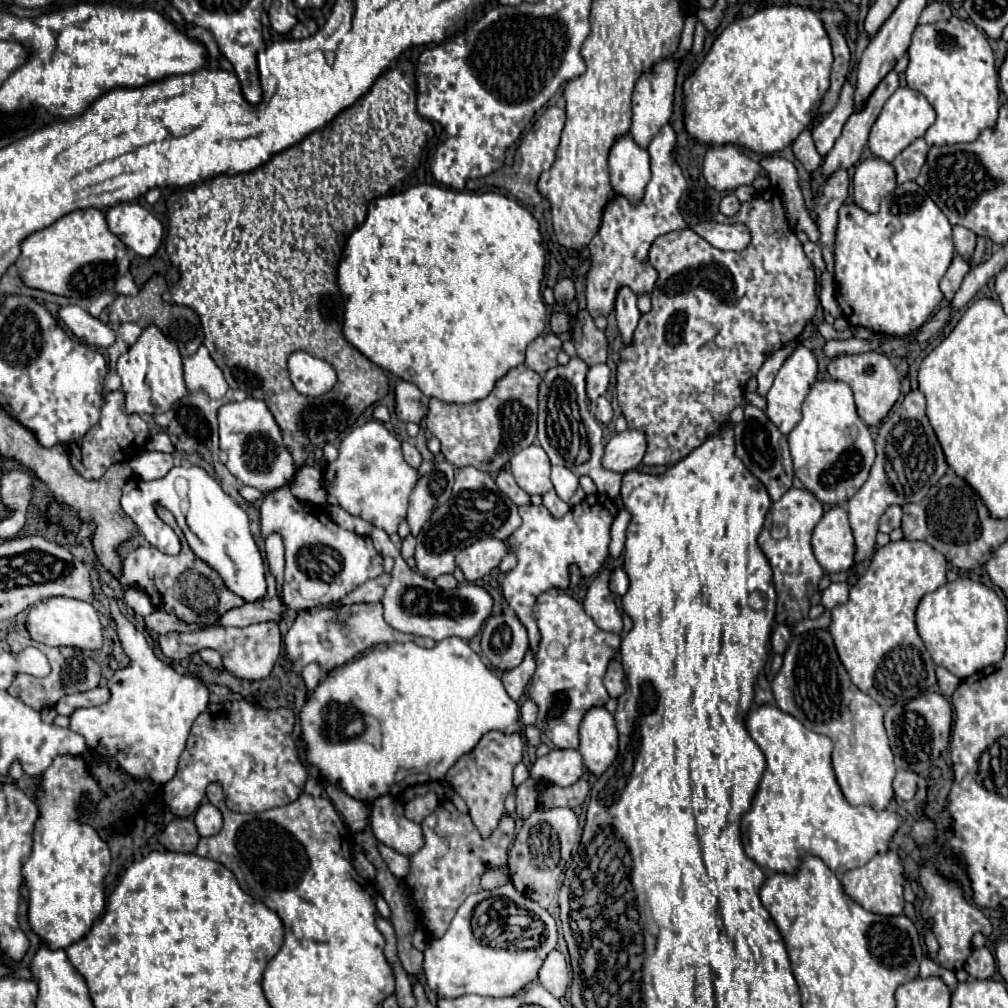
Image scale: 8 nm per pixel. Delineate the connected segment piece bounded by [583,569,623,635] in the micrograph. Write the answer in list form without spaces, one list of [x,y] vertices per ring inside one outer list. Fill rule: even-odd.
[[[603,569],[593,579],[593,583],[587,589],[583,609],[603,631],[619,635],[623,631],[623,621],[621,613],[617,611],[613,593],[609,591],[609,579],[611,579],[611,569]]]

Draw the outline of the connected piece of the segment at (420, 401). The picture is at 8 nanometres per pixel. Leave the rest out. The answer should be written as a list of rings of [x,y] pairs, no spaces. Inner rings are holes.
[[[397,381],[395,385],[395,413],[401,421],[413,421],[421,423],[421,419],[427,413],[429,399],[421,393],[417,385],[411,385],[409,381]]]

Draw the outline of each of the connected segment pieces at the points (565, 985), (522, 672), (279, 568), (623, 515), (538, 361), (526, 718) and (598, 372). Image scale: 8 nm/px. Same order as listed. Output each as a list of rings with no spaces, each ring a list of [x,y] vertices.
[[[555,949],[549,953],[549,957],[543,961],[543,967],[539,971],[539,983],[557,999],[565,997],[569,989],[569,969],[565,957]]]
[[[529,651],[527,657],[523,659],[523,663],[521,663],[519,667],[515,667],[515,669],[511,669],[511,671],[505,671],[505,673],[501,675],[503,687],[505,687],[505,691],[509,693],[509,697],[511,697],[513,701],[519,701],[519,699],[521,699],[521,695],[525,693],[525,687],[527,687],[527,683],[531,681],[533,673],[535,673],[535,661],[533,661],[531,651]]]
[[[271,533],[267,539],[265,539],[265,553],[267,553],[267,563],[269,563],[269,569],[271,573],[275,575],[277,579],[277,589],[281,593],[281,579],[283,579],[283,537],[279,533]]]
[[[621,507],[615,521],[613,521],[613,527],[611,527],[611,543],[609,543],[609,557],[611,559],[617,559],[623,553],[625,531],[627,531],[629,521],[631,521],[631,513]]]
[[[553,333],[537,337],[529,347],[527,347],[527,357],[525,365],[533,369],[535,373],[543,375],[547,369],[557,365],[557,353],[561,351],[561,339]]]
[[[525,699],[525,703],[521,705],[521,721],[525,725],[533,725],[537,721],[537,703],[533,699]]]
[[[605,363],[593,365],[587,373],[587,397],[595,399],[603,395],[609,387],[609,377],[611,377],[611,369]]]

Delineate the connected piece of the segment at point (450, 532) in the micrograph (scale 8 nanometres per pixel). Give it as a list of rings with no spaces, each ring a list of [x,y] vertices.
[[[471,465],[463,467],[455,477],[451,501],[447,501],[447,505],[441,505],[431,515],[431,521],[427,521],[427,525],[421,529],[417,537],[417,551],[415,551],[417,569],[427,579],[437,579],[439,575],[453,573],[455,555],[461,549],[487,537],[505,541],[519,525],[521,517],[517,513],[517,505],[513,505],[513,501],[499,491],[493,477]]]

